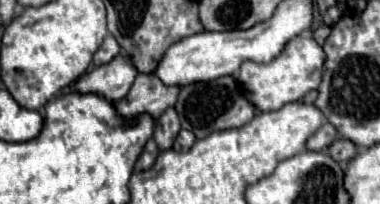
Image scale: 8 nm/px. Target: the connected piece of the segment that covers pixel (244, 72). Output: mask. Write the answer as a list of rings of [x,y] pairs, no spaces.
[[[294,36],[282,50],[278,58],[274,58],[268,64],[258,64],[258,62],[244,62],[238,72],[238,82],[244,86],[250,104],[258,112],[274,112],[282,108],[284,104],[298,102],[306,92],[316,90],[320,84],[320,68],[324,64],[324,50],[318,46],[312,38],[304,36]]]

